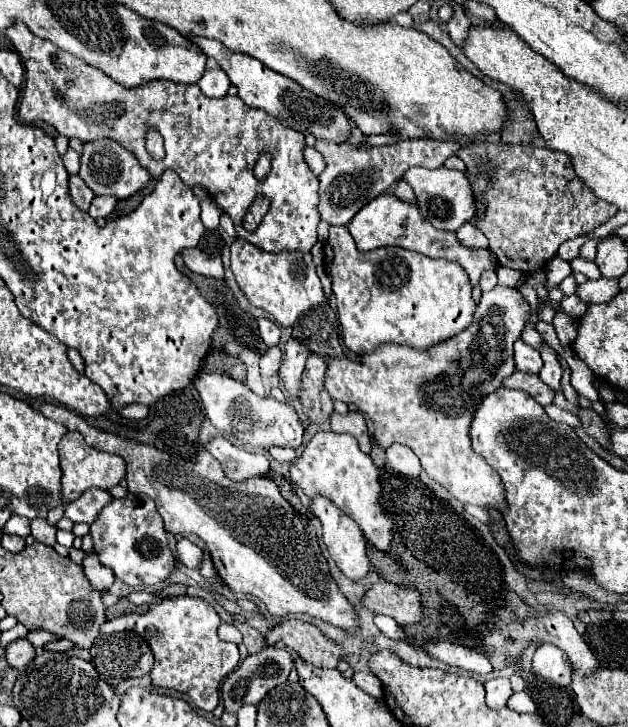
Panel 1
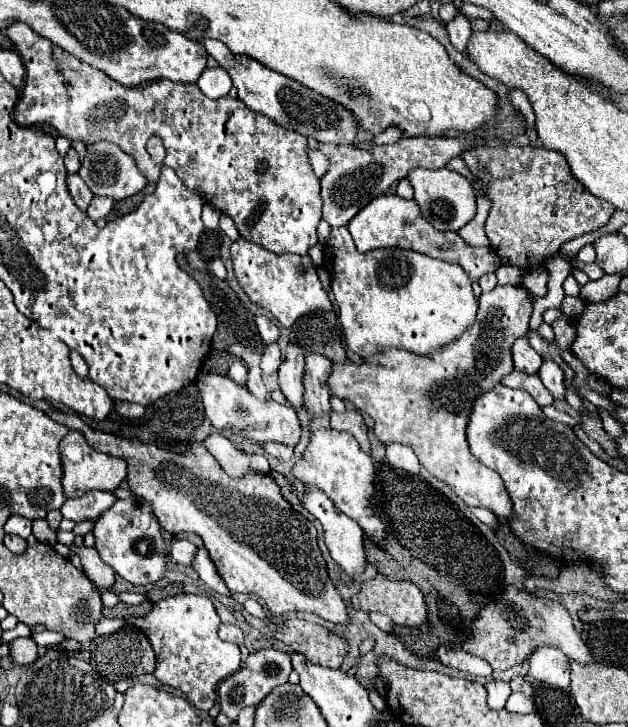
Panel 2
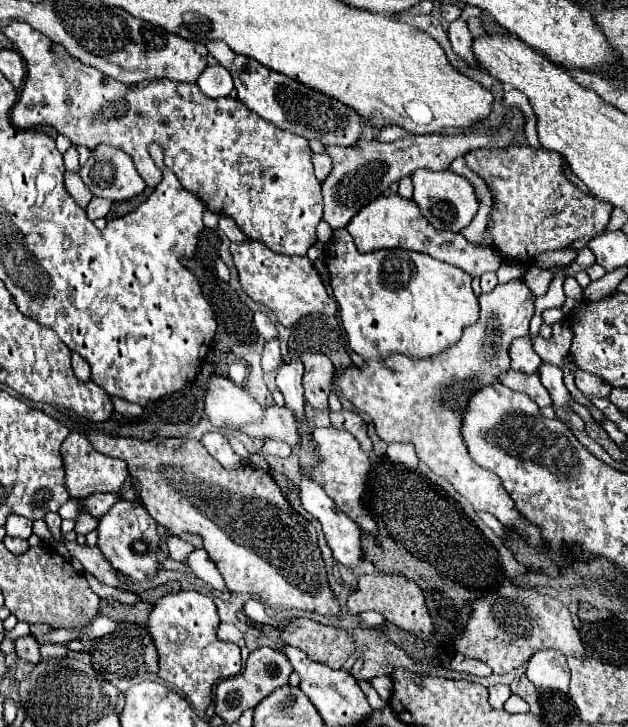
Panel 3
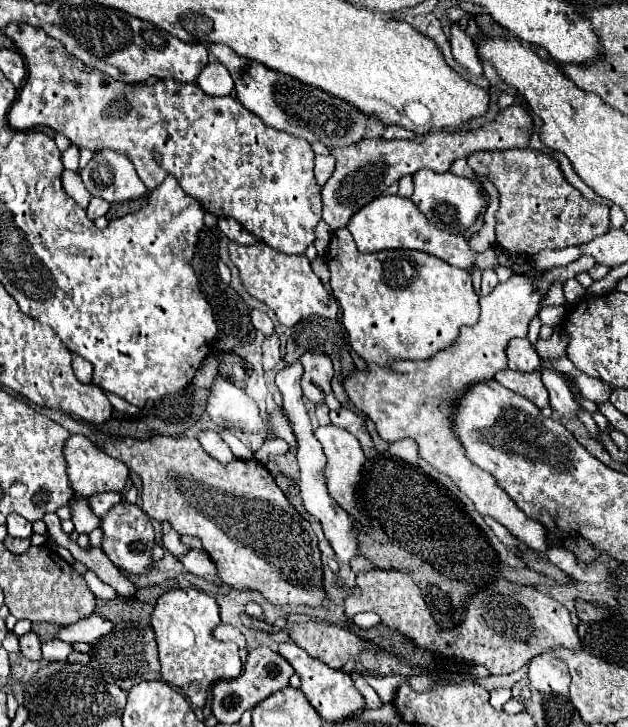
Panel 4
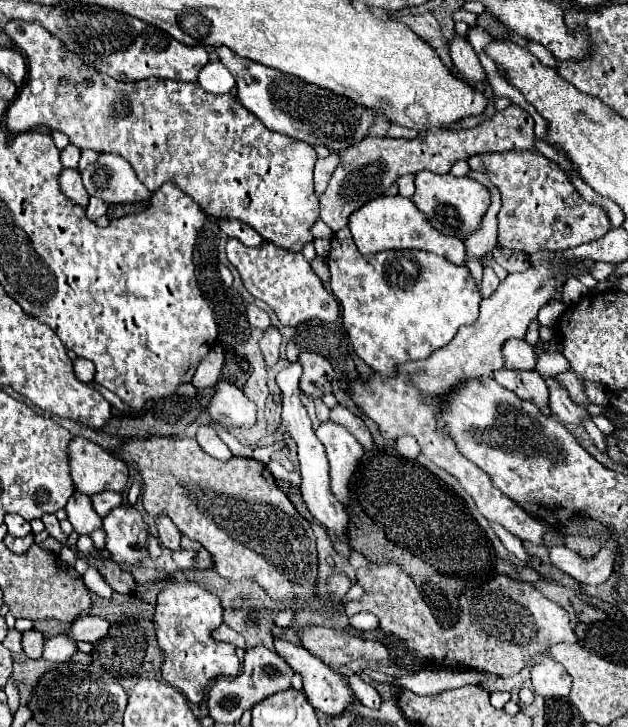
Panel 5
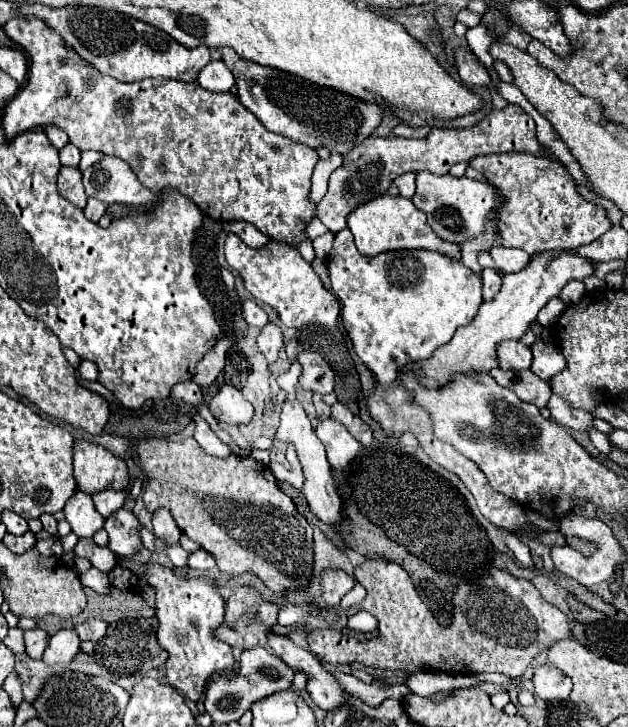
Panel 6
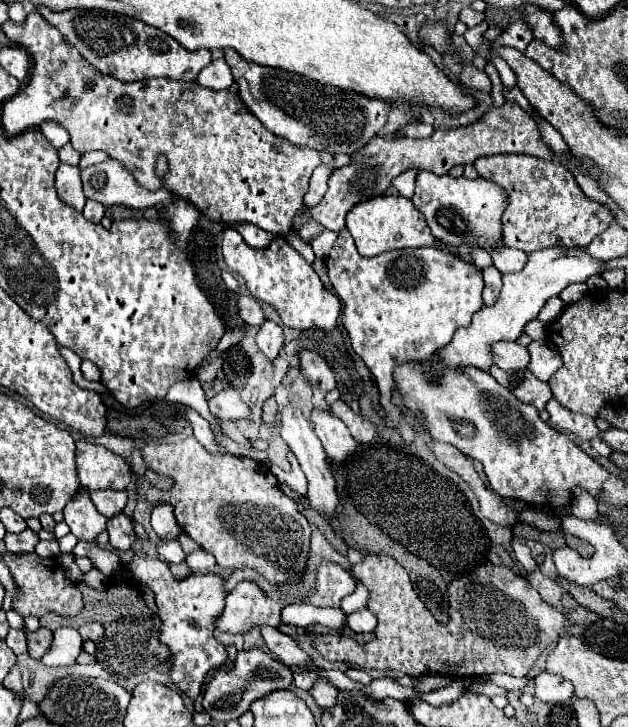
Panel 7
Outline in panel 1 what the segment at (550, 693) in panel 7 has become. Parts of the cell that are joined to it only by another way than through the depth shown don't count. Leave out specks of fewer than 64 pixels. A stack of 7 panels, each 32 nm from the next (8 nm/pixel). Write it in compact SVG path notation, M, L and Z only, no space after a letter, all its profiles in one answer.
M540 644L536 648L532 668L534 668L534 674L542 680L548 680L564 688L570 684L572 664L568 656L554 644Z

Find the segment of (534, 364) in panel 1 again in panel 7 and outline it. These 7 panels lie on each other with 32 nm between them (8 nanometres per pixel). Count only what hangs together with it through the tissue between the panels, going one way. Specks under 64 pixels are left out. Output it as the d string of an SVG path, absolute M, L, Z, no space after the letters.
M496 342L492 346L492 360L502 370L518 370L528 366L528 350L516 342Z

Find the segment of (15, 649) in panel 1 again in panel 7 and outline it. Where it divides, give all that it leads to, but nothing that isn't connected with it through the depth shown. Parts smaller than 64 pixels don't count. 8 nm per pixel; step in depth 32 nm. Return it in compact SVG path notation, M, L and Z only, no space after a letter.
M40 628L36 632L26 632L26 636L28 636L28 652L36 660L40 660L48 652L48 648L52 646L52 640L54 640L54 634L46 628Z

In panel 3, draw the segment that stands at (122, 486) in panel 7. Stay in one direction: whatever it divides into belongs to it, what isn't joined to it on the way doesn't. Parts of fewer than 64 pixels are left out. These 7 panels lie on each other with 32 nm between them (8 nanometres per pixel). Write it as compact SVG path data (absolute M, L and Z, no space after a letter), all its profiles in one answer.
M70 432L70 436L64 440L62 458L66 466L66 486L72 498L86 498L94 492L120 492L124 480L128 478L126 462L94 450L88 438L80 432Z

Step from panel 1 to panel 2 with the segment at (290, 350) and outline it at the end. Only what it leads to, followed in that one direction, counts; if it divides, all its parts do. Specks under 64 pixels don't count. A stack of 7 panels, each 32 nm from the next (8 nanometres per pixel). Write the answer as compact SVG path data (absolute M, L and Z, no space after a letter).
M290 344L286 360L278 368L278 384L282 394L286 396L286 402L292 404L292 408L302 408L302 374L304 374L304 350Z

